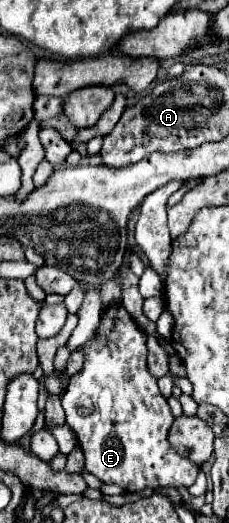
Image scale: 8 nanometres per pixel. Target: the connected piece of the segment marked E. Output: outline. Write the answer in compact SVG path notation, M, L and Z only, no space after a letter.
M113 303L101 313L101 323L95 335L79 347L85 355L83 369L71 377L67 393L61 397L67 425L75 433L79 447L85 455L85 469L99 477L103 483L121 485L125 491L135 493L145 487L161 487L161 485L183 485L189 487L199 473L199 467L189 459L183 459L169 445L169 429L175 421L167 399L161 395L157 387L157 379L147 369L147 347L145 333L137 327L133 317L125 311L121 303Z

